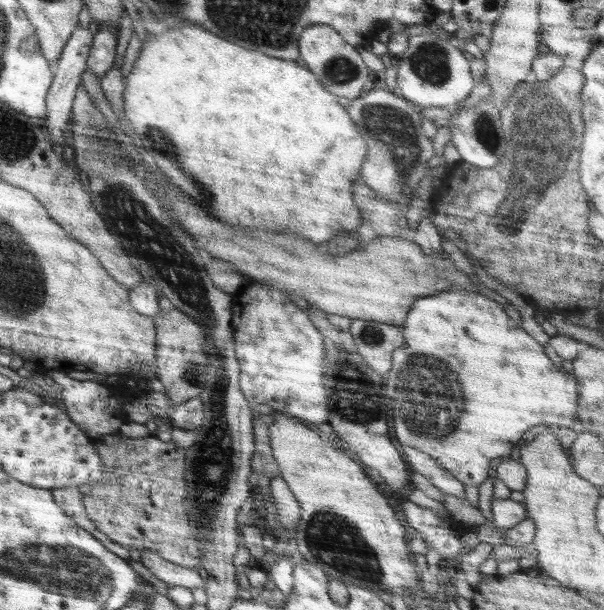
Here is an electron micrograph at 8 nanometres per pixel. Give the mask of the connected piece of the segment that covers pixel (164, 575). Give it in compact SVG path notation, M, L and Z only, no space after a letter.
M143 549L141 563L149 569L149 573L153 573L159 581L163 581L169 586L180 585L189 589L192 587L205 587L207 578L202 571L175 565L153 551Z

